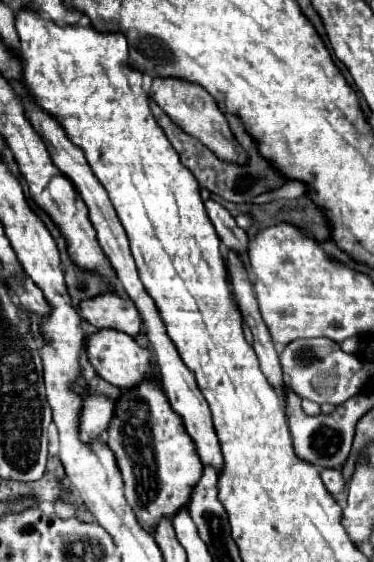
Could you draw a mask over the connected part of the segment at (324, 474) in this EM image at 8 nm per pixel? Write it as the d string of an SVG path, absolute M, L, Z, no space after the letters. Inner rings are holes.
M327 469L327 471L321 471L321 479L323 479L325 487L331 491L331 495L341 493L343 487L345 487L345 481L343 481L339 469Z

